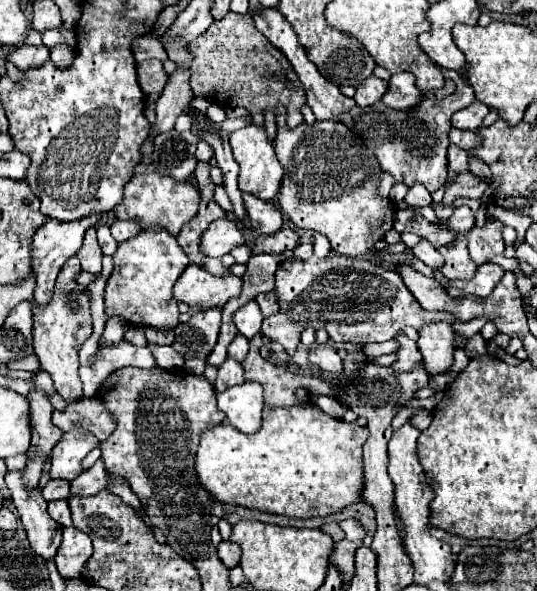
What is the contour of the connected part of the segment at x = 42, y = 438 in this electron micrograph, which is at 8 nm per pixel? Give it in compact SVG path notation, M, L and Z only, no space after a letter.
M32 389L28 399L30 399L30 419L32 419L32 441L26 451L28 461L22 471L22 481L26 489L38 489L44 463L52 447L60 441L62 431L52 423L54 407L44 391Z

